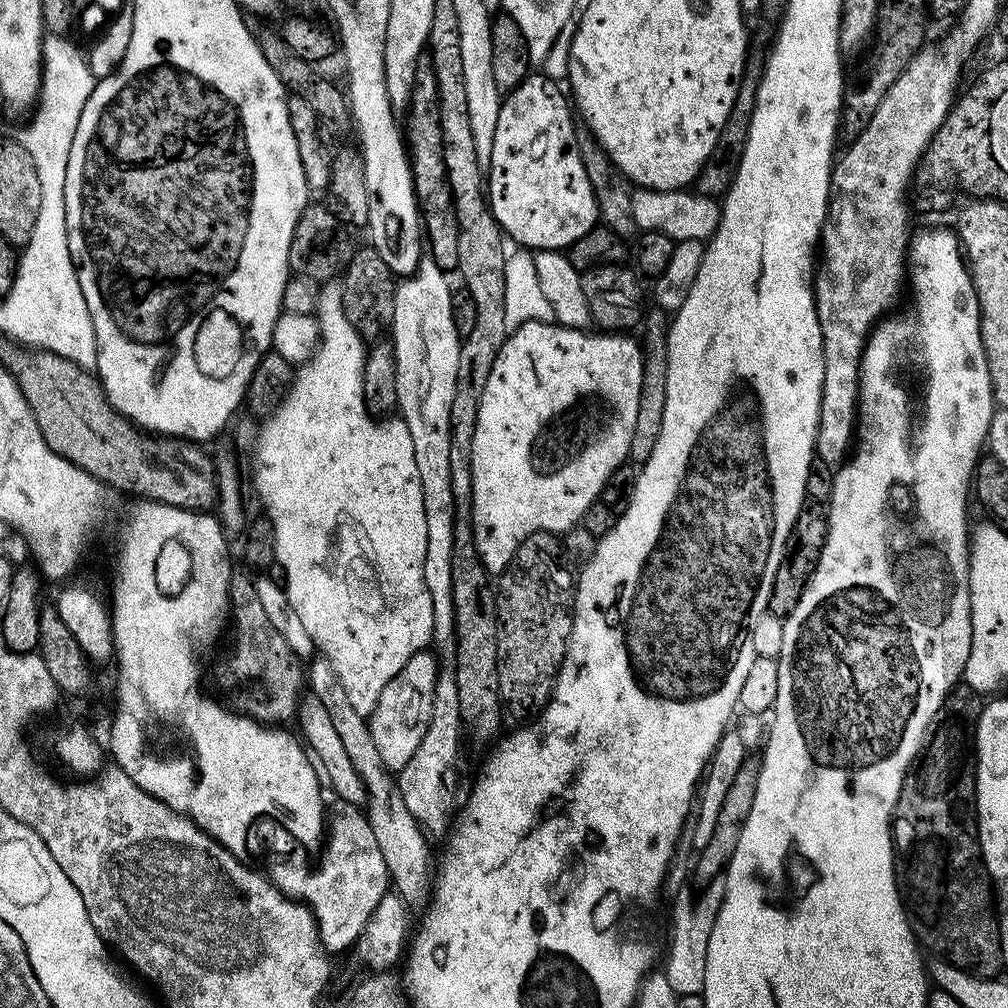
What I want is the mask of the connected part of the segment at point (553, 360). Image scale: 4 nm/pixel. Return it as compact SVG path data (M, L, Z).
M535 320L526 322L509 335L498 358L494 358L494 370L486 381L486 390L478 406L478 426L474 426L472 447L472 529L474 546L478 546L478 558L489 574L499 574L508 568L518 546L530 534L550 532L563 534L583 521L588 507L600 499L600 491L606 486L610 474L629 459L630 438L634 438L634 422L638 419L638 400L642 398L642 374L644 373L644 350L639 339L632 334L605 334L603 331L583 328L566 328L555 322L543 324Z

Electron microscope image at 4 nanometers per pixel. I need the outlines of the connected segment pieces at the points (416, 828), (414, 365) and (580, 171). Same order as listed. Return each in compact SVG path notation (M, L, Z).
M316 658L307 665L306 684L312 695L322 702L323 707L330 714L331 723L340 741L346 746L347 757L352 761L354 770L360 775L364 784L367 796L366 815L370 822L370 830L374 830L374 838L378 838L378 850L382 850L382 858L386 858L388 875L395 891L400 893L405 904L409 906L427 905L434 883L430 864L428 868L427 842L429 841L416 820L406 810L406 802L400 793L397 777L393 773L391 776L384 769L385 757L371 738L367 719L362 714L358 714L350 698L346 698L346 690L342 690L342 682L338 682L338 676L334 674L334 668L330 666L328 660Z
M430 258L421 259L416 271L396 284L394 314L390 325L390 339L396 359L396 403L399 415L410 430L410 439L414 442L414 462L418 465L418 478L422 482L422 506L426 509L426 562L422 566L422 574L426 578L426 590L430 590L430 606L433 607L432 644L441 661L451 661L456 655L454 594L450 582L450 557L454 551L456 521L454 494L450 491L450 406L454 399L454 382L458 378L461 338L451 318L453 289L448 288L448 279Z
M530 74L501 99L494 150L486 166L486 199L491 214L509 241L517 240L517 245L528 250L567 250L598 224L595 192L579 157L577 125L572 124L574 112L565 89L561 88L544 76Z

